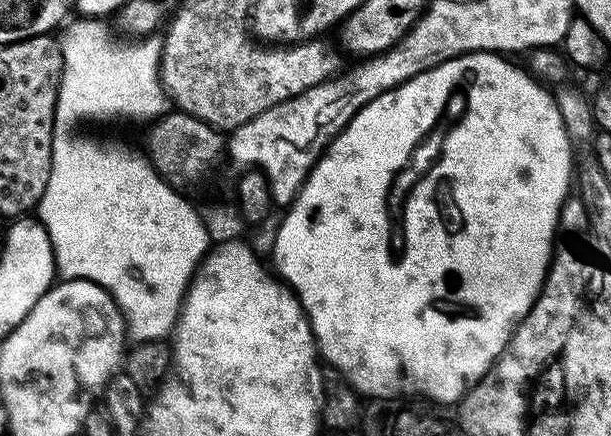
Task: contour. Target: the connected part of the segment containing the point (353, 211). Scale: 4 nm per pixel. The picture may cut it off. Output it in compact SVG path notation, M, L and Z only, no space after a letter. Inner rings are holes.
M468 52L465 56L459 56L453 60L442 62L414 78L410 78L405 84L399 84L391 92L383 92L378 98L374 98L369 104L357 112L356 117L343 128L336 136L336 139L324 149L324 155L317 160L310 173L300 187L300 193L292 201L288 212L284 216L284 221L280 224L280 229L276 232L276 241L272 244L272 264L275 275L283 280L289 288L295 292L300 300L304 313L308 316L308 323L312 326L312 332L316 336L316 343L323 359L328 360L341 372L343 379L351 384L357 392L368 396L429 396L432 400L441 400L448 404L451 400L459 401L467 393L473 384L477 384L488 372L491 372L494 365L500 359L500 353L508 347L516 327L532 308L532 303L536 301L536 296L540 288L544 285L544 276L548 273L548 263L552 260L554 243L552 239L557 239L558 225L560 222L560 207L570 195L570 189L574 184L574 168L572 170L572 147L573 141L569 139L567 130L564 128L562 115L559 113L558 106L553 100L553 93L531 71L519 68L516 64L511 64L507 55L499 52Z

